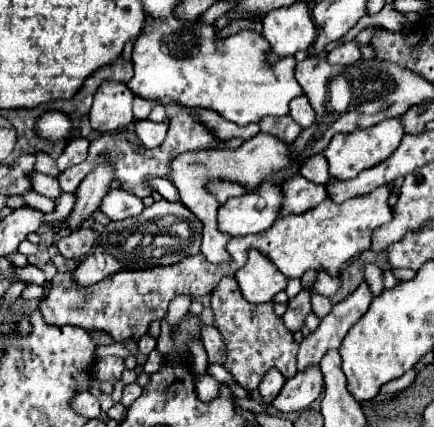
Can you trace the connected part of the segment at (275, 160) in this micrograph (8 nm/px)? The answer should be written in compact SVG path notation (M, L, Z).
M258 133L252 139L244 141L236 151L230 149L214 149L214 151L196 151L196 153L182 153L178 155L172 163L170 163L170 181L176 185L178 193L180 193L180 201L202 221L204 229L204 241L202 241L202 253L206 255L206 259L210 263L222 263L222 261L230 261L230 255L226 253L226 243L230 241L230 237L226 237L226 233L222 233L218 229L218 221L216 221L216 213L218 207L222 203L218 203L218 199L206 189L206 181L232 181L238 185L244 185L246 191L256 191L266 179L272 179L276 173L276 181L284 183L290 175L294 175L298 171L300 165L296 165L292 161L292 153L290 153L290 145L280 141L278 137L270 135L270 133Z

